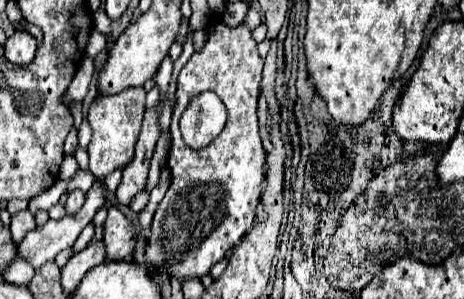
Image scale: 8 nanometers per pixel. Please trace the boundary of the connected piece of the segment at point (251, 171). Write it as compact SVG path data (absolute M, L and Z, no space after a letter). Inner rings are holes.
M213 19L207 31L209 31L209 39L205 47L193 53L193 57L187 61L187 65L181 69L177 77L175 109L173 109L173 121L171 121L171 147L169 147L169 157L167 157L167 165L171 169L171 185L155 213L149 243L147 243L147 253L145 253L145 261L149 265L161 271L167 271L169 275L177 275L181 281L207 275L209 269L225 257L225 251L231 249L251 229L253 219L255 219L255 207L261 199L261 183L265 179L267 155L263 149L261 133L259 133L259 119L253 119L253 111L257 109L263 59L257 53L253 31L247 25L229 29L219 19ZM203 91L213 91L221 97L227 109L227 122L223 133L215 139L215 145L195 151L187 147L181 139L179 117L183 109L189 105L189 101Z

